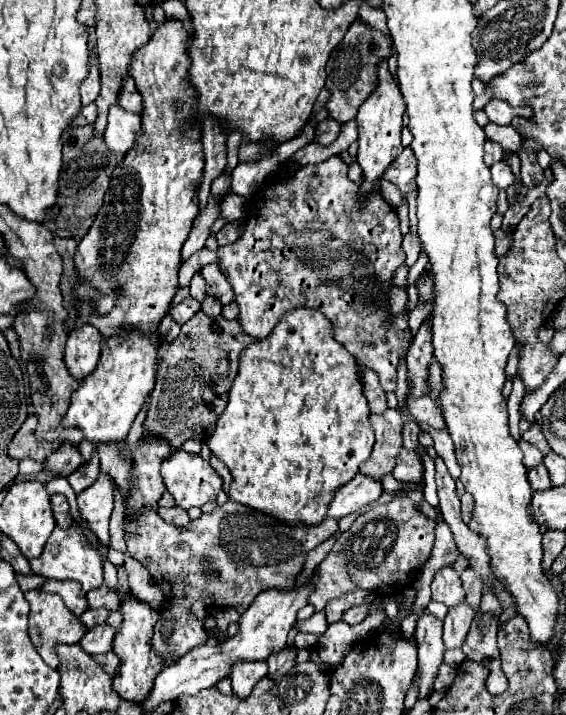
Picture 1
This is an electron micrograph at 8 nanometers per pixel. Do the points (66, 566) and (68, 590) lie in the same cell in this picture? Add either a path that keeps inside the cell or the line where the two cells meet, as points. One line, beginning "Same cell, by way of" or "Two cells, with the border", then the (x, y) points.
Two cells, with the border (46, 579), (60, 581), (74, 580), (75, 582), (81, 584), (83, 592), (86, 593)

